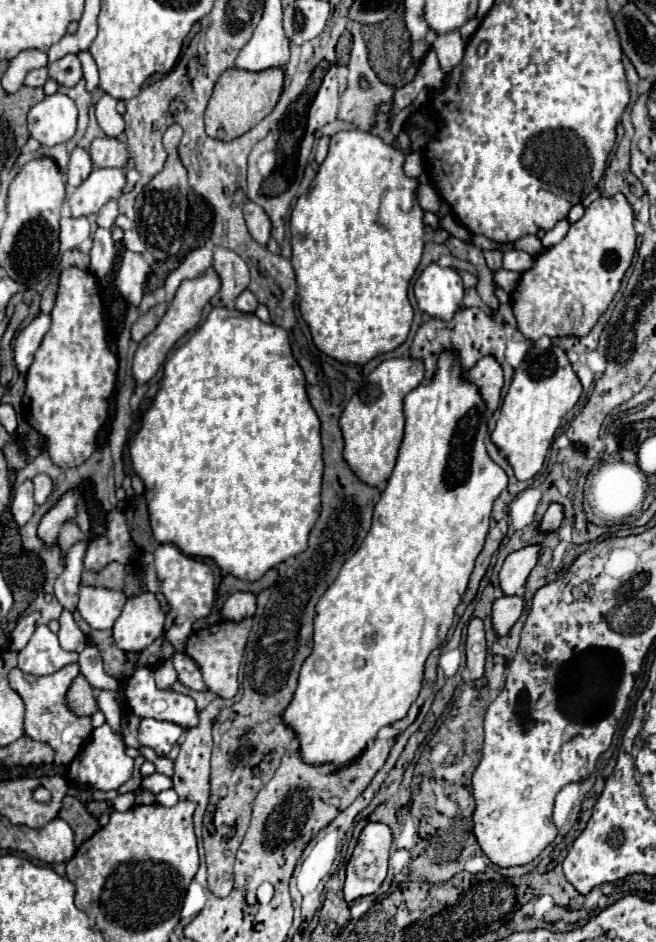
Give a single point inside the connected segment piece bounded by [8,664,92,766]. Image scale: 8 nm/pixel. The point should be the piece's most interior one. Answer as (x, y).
(47, 719)

